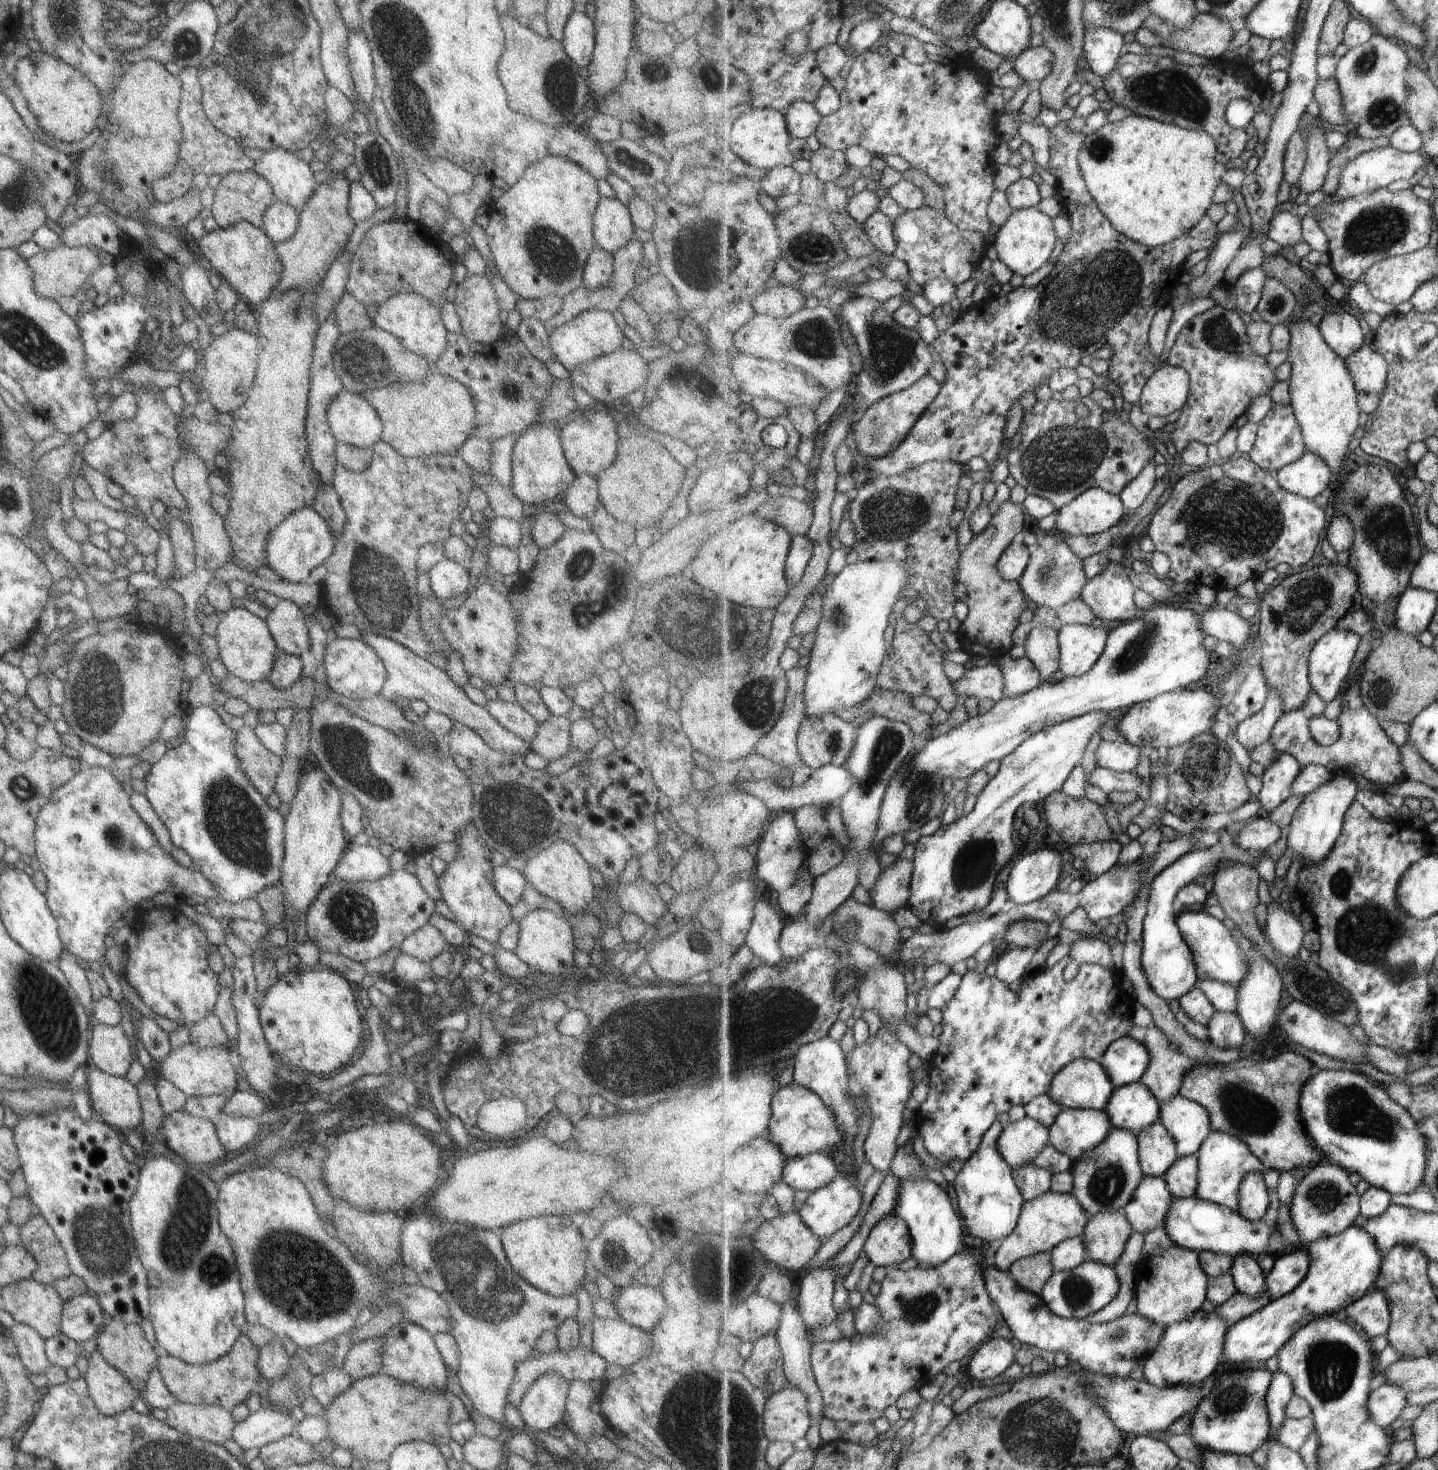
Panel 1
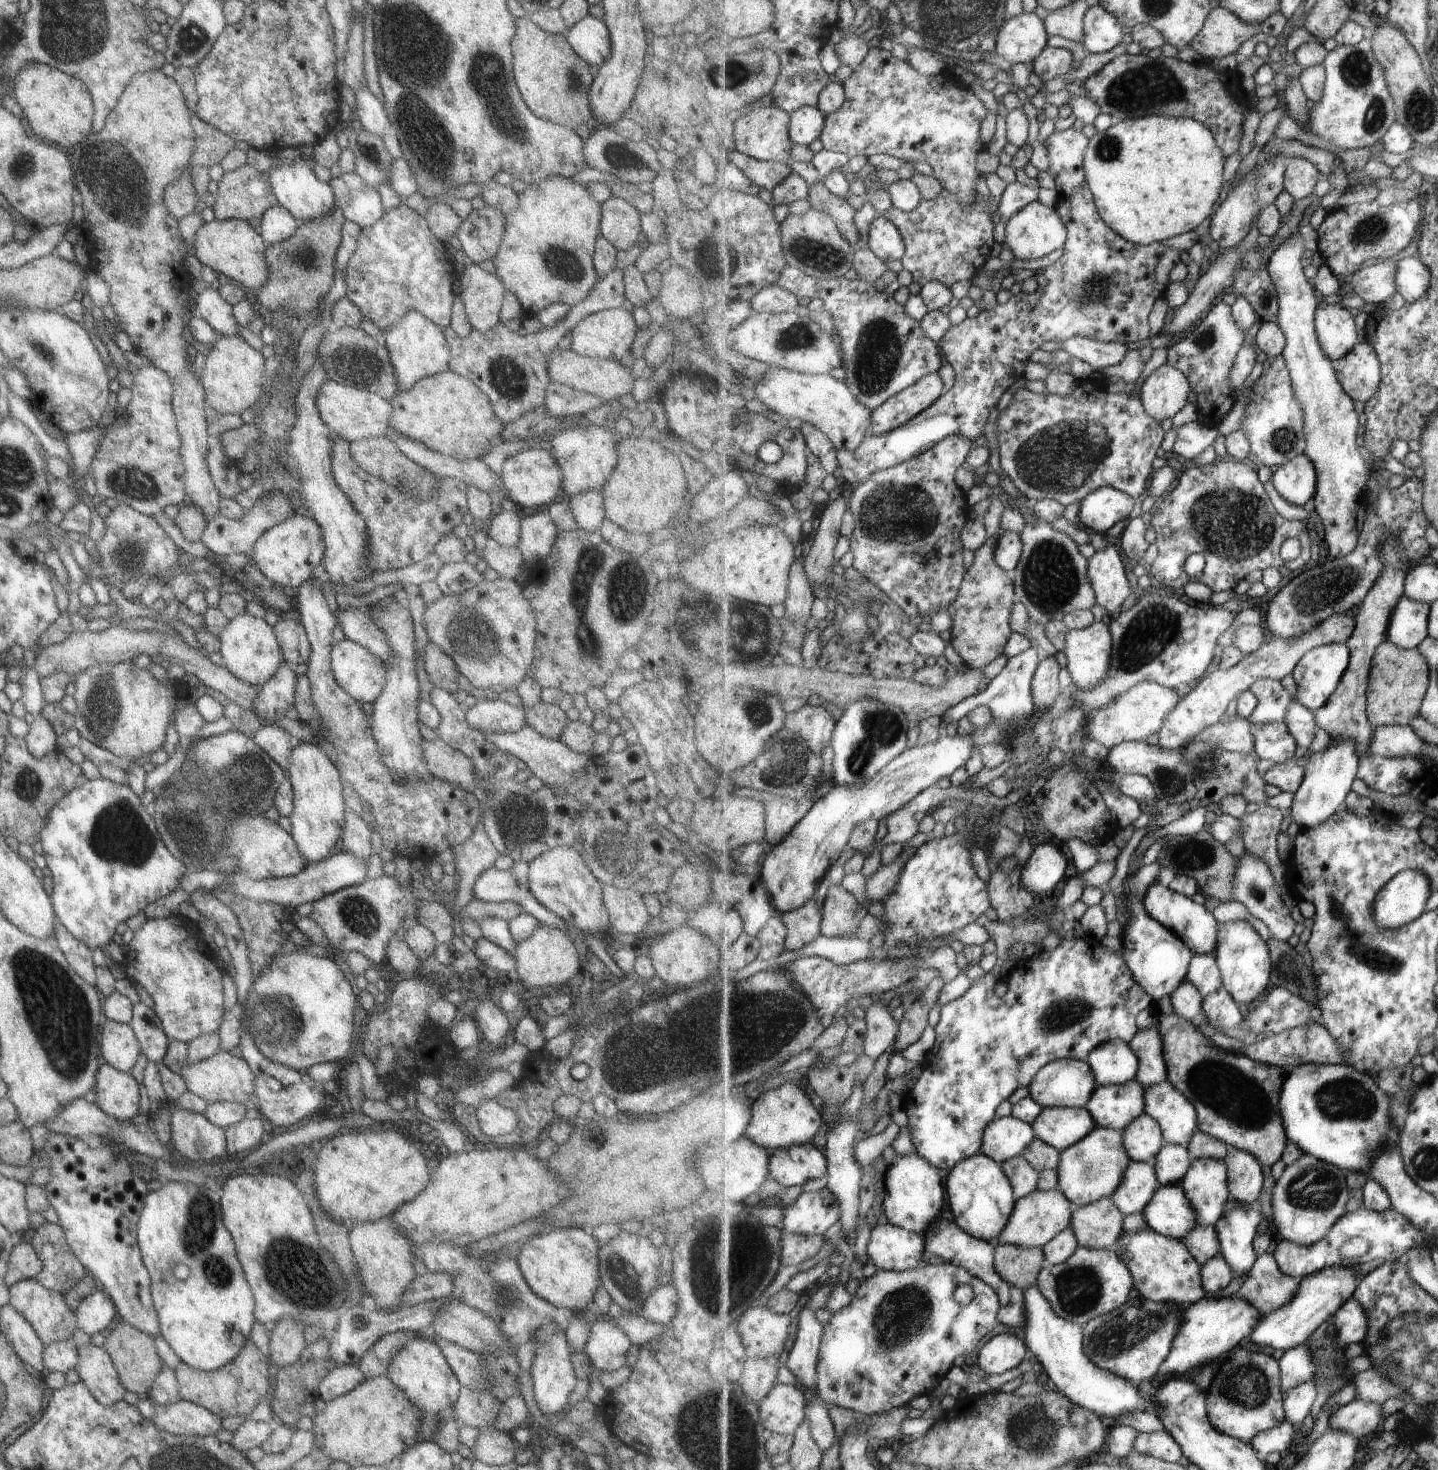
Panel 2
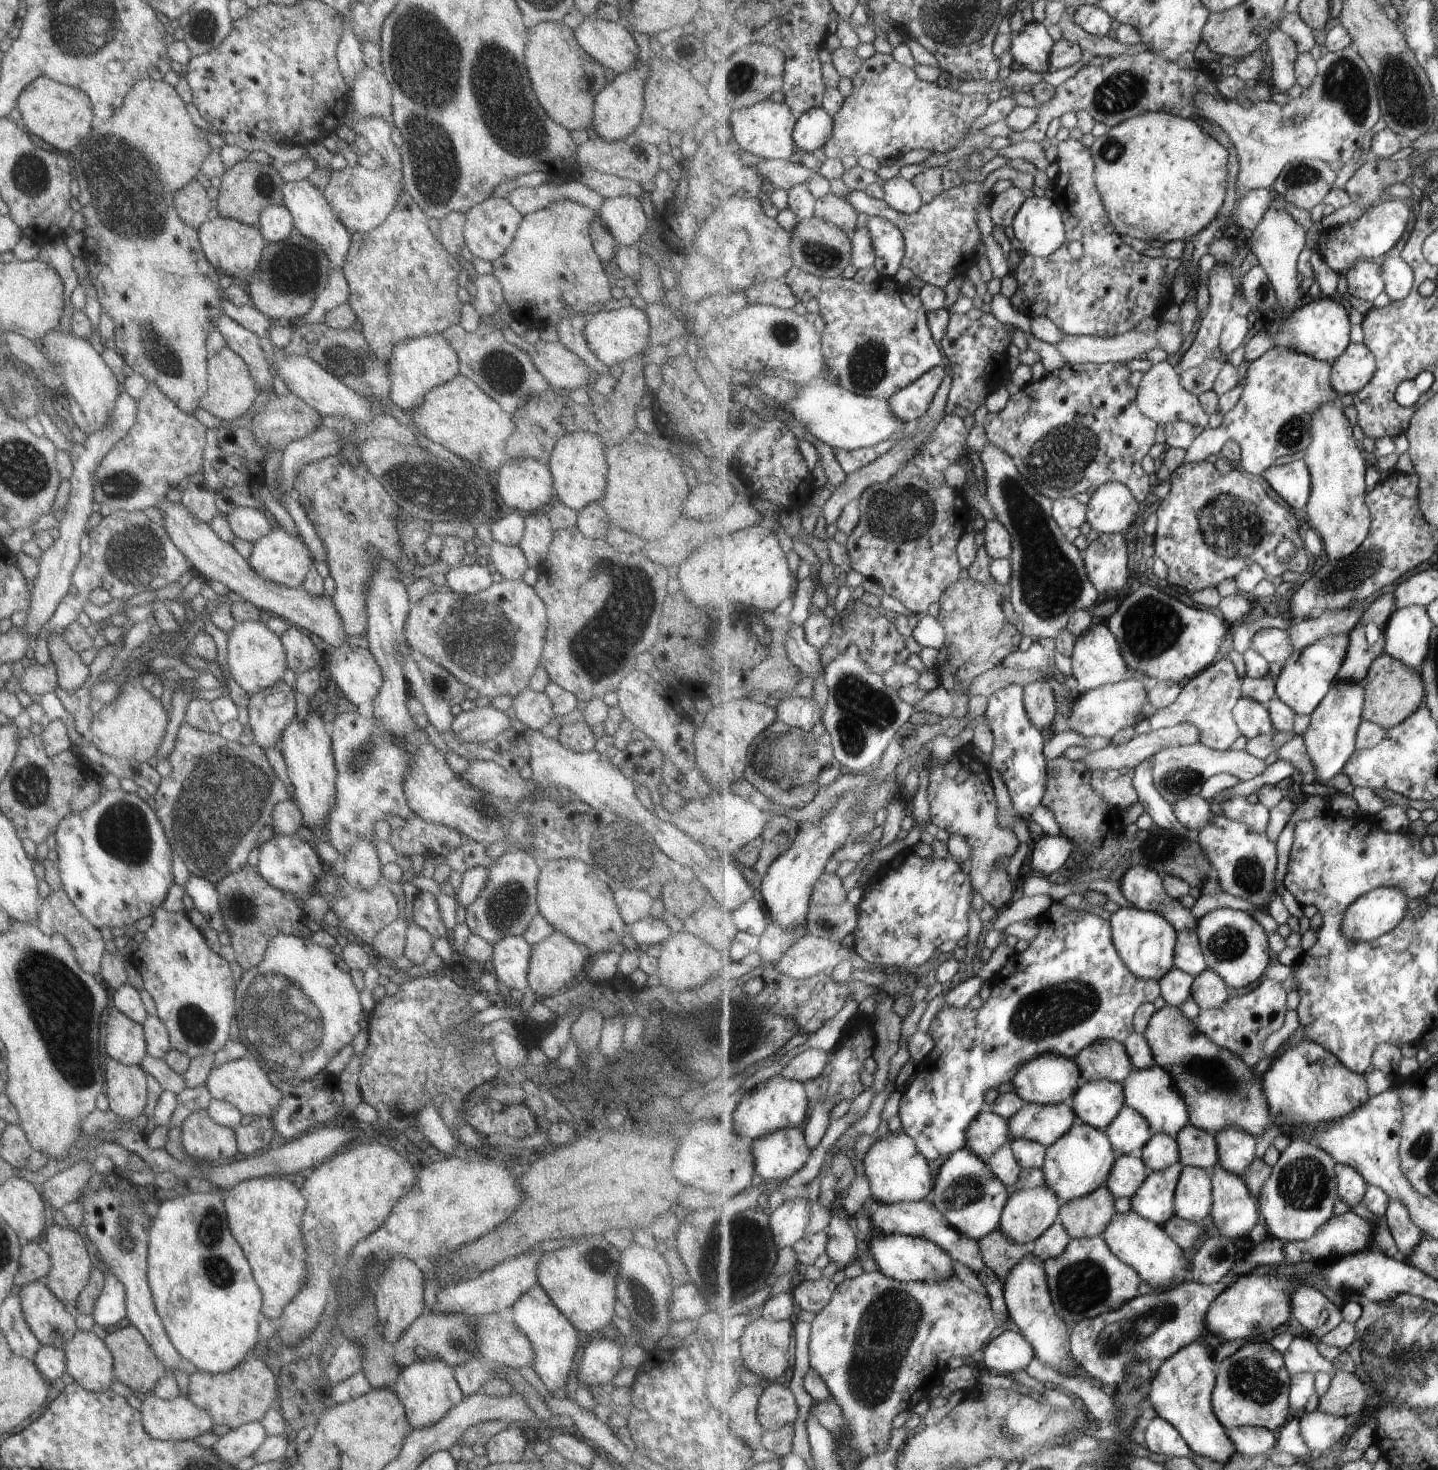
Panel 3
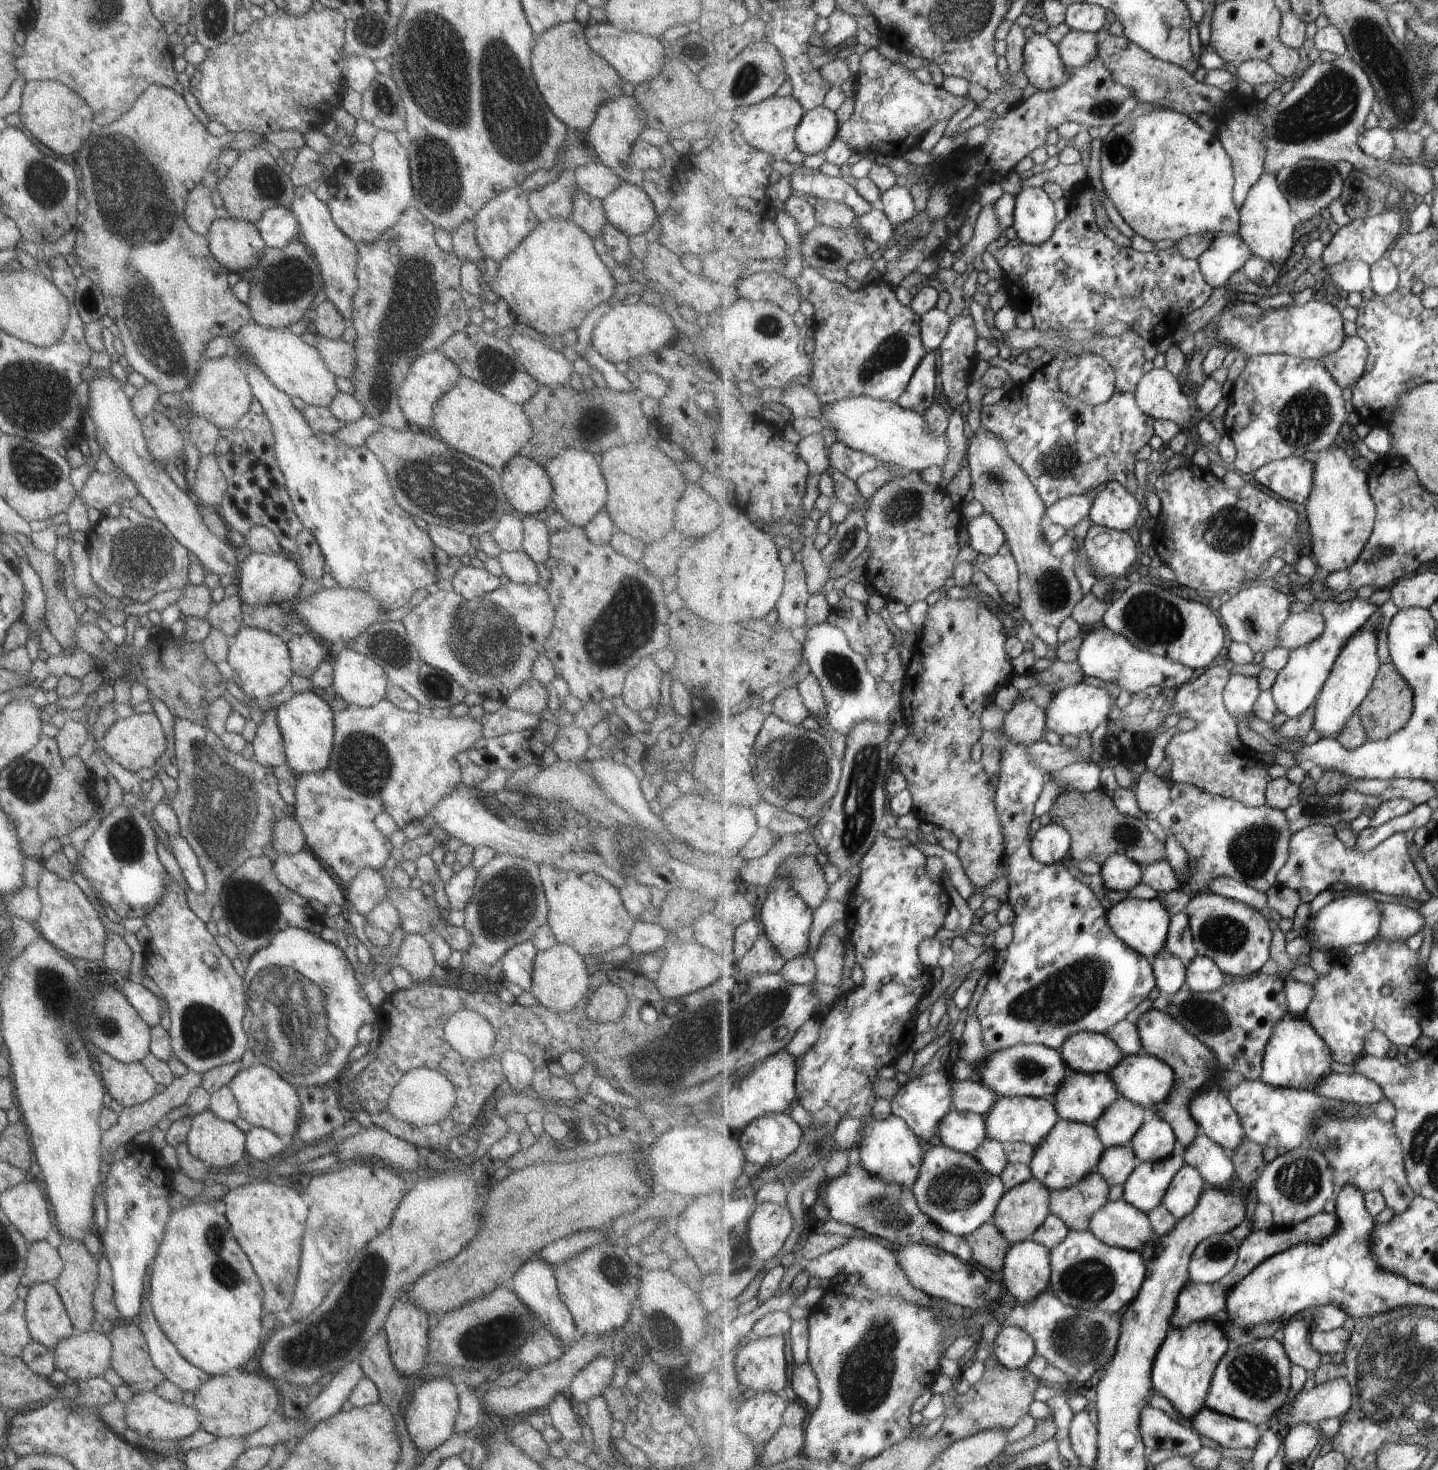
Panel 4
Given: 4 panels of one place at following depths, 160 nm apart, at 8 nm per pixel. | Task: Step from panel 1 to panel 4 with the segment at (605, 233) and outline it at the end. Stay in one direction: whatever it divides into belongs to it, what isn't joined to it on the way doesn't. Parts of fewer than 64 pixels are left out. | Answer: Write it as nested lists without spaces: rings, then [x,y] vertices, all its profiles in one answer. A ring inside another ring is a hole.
[[[620,181],[601,202],[605,221],[627,236],[643,234],[657,218],[641,186]]]

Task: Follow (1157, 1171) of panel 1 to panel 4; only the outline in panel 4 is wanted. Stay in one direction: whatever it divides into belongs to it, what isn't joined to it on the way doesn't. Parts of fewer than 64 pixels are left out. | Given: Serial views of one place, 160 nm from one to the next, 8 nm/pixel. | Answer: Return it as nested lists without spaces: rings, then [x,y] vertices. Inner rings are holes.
[[[1121,1095],[1104,1115],[1094,1124],[1106,1148],[1130,1146],[1133,1136],[1144,1126],[1150,1116],[1142,1104],[1133,1102]]]

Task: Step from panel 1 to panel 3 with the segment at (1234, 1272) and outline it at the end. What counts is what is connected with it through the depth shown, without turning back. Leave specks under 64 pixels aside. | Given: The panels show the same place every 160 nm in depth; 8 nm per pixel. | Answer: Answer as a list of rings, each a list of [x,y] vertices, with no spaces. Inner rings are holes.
[[[1220,1162],[1215,1165],[1215,1168],[1212,1168],[1211,1172],[1214,1190],[1212,1215],[1216,1222],[1216,1228],[1220,1230],[1221,1235],[1227,1235],[1232,1239],[1249,1237],[1256,1224],[1263,1221],[1257,1198],[1252,1195],[1243,1177],[1228,1171]]]

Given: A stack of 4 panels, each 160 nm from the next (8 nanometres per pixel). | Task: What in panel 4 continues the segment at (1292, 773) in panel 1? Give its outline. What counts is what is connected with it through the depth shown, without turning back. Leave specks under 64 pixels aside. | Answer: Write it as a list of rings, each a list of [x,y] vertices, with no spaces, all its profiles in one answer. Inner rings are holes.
[[[1232,672],[1224,690],[1224,699],[1226,707],[1235,720],[1237,717],[1255,715],[1254,704],[1259,698],[1261,691],[1262,688],[1260,687],[1258,675],[1245,676],[1245,674]]]

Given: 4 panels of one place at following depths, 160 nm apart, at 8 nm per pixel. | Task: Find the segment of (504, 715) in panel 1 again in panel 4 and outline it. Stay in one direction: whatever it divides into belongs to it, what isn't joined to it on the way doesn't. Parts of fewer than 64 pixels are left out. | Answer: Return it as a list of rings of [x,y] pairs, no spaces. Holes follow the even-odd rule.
[[[385,698],[376,702],[368,707],[357,707],[349,705],[347,708],[343,708],[338,712],[335,712],[332,716],[333,730],[332,730],[332,752],[328,756],[327,764],[324,769],[315,771],[304,775],[295,774],[294,784],[294,799],[295,802],[291,806],[290,814],[297,821],[299,828],[304,836],[305,848],[313,853],[321,862],[325,862],[329,868],[335,873],[337,878],[343,880],[343,882],[349,882],[353,880],[353,877],[361,870],[370,868],[373,870],[383,866],[385,860],[387,860],[389,851],[392,849],[392,844],[389,842],[388,837],[380,833],[373,825],[373,819],[377,814],[385,812],[389,814],[394,820],[397,829],[402,829],[405,824],[413,822],[413,820],[421,820],[428,814],[433,805],[440,799],[447,795],[454,786],[459,783],[459,777],[461,772],[459,771],[459,764],[455,761],[455,755],[461,751],[466,751],[473,742],[475,742],[479,736],[481,736],[481,723],[480,720],[474,720],[467,716],[450,718],[442,717],[435,719],[431,716],[425,716],[419,711],[407,712],[400,708],[394,707]]]

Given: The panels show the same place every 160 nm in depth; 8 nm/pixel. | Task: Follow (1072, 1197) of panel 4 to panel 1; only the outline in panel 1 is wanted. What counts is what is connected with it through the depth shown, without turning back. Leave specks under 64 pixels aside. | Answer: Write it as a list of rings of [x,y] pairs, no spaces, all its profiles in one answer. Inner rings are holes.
[[[1123,1210],[1100,1212],[1089,1218],[1088,1226],[1081,1236],[1086,1244],[1088,1258],[1115,1266],[1135,1231],[1132,1222]]]

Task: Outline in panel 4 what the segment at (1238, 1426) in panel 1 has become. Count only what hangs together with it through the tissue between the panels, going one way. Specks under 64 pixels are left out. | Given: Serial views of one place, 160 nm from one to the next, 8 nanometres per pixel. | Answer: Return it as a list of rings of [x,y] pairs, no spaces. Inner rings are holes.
[[[1273,1337],[1253,1339],[1249,1344],[1230,1348],[1217,1365],[1206,1406],[1215,1412],[1246,1420],[1263,1428],[1271,1418],[1278,1418],[1287,1406],[1289,1394],[1293,1392],[1293,1365],[1284,1344]]]

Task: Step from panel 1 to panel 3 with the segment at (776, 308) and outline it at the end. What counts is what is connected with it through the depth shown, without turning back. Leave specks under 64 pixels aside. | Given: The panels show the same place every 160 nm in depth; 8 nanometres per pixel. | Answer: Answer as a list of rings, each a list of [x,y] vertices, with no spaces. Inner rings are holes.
[[[769,279],[755,287],[749,287],[745,293],[750,304],[773,305],[784,309],[795,308],[800,301],[793,289],[782,279]]]

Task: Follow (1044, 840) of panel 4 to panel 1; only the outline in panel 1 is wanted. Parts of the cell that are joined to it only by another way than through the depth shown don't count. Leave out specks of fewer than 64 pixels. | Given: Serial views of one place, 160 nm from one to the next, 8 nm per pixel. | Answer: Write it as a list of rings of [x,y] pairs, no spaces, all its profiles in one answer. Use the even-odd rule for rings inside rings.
[[[1042,847],[1023,855],[1012,868],[1005,891],[1008,906],[1043,899],[1057,888],[1063,873],[1060,847]]]

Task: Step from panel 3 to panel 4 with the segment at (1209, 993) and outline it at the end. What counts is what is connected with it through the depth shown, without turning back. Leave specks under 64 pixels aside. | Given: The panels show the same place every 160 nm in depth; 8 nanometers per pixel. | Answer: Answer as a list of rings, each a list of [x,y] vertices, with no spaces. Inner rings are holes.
[[[1198,954],[1187,964],[1186,983],[1198,993],[1218,991],[1225,984],[1225,973],[1212,958]]]

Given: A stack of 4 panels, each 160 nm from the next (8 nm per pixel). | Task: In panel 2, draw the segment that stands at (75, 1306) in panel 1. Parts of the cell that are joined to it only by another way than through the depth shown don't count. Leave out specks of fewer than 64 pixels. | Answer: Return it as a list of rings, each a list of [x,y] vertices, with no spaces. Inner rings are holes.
[[[96,1290],[81,1300],[73,1314],[75,1326],[90,1336],[103,1330],[113,1320],[115,1307],[103,1291]]]

